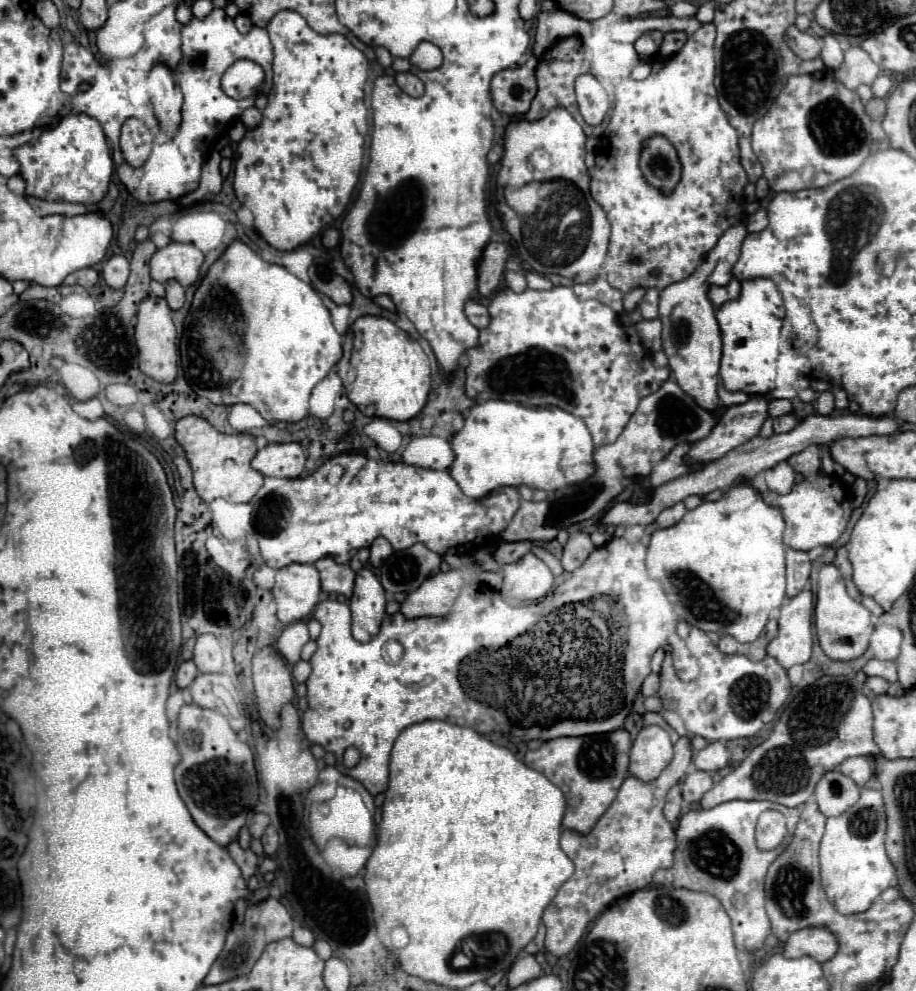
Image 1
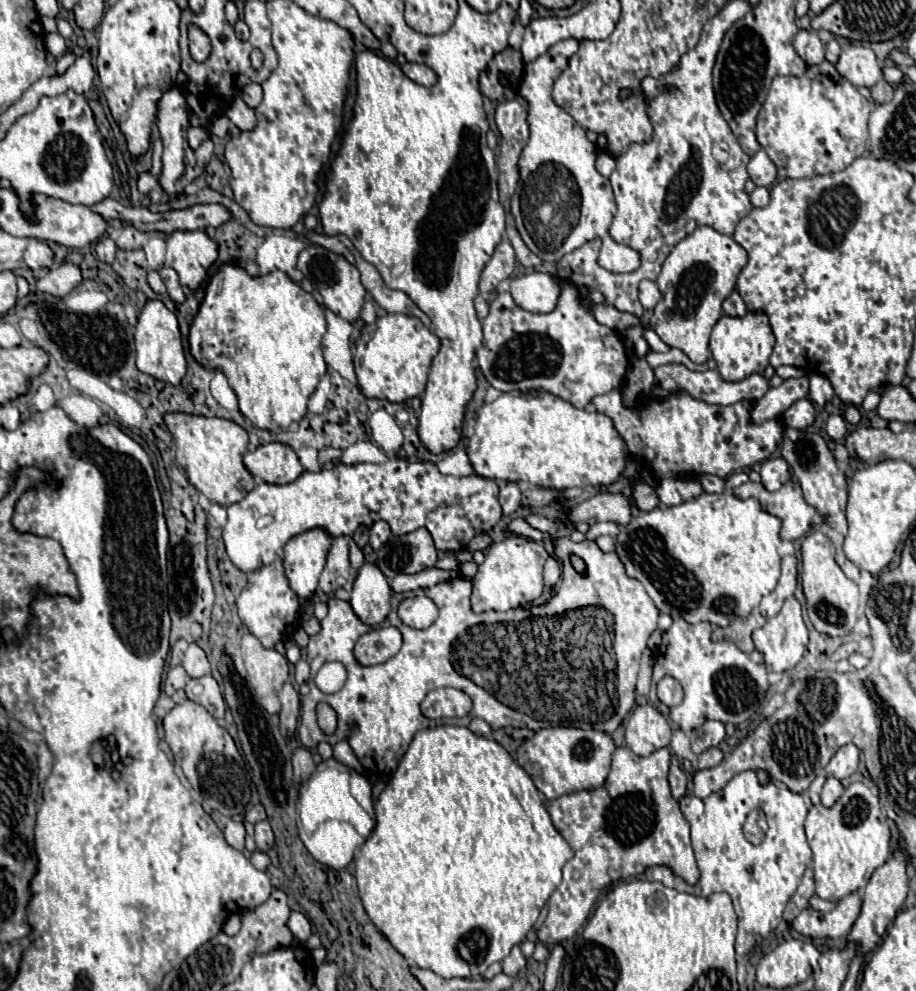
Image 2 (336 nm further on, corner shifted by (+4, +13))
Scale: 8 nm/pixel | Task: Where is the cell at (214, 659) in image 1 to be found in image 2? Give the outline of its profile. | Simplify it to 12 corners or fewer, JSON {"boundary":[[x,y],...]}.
{"boundary":[[190,644],[182,668],[190,678],[210,674],[210,664],[198,644]]}

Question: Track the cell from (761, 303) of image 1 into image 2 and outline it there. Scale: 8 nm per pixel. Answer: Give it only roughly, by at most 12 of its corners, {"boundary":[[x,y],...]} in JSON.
{"boundary":[[764,314],[722,316],[710,336],[728,382],[762,374],[774,348]]}

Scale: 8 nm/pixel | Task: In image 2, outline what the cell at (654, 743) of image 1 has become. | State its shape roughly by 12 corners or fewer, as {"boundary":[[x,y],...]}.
{"boundary":[[652,704],[636,706],[626,744],[636,756],[668,746],[672,730]]}

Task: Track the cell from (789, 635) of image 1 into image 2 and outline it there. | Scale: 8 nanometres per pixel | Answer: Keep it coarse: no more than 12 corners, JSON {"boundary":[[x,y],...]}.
{"boundary":[[796,598],[752,632],[768,672],[794,668],[808,644]]}

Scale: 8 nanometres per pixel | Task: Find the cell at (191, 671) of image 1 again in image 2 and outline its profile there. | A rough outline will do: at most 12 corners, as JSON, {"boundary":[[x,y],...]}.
{"boundary":[[182,666],[170,668],[164,682],[166,696],[186,686]]}

